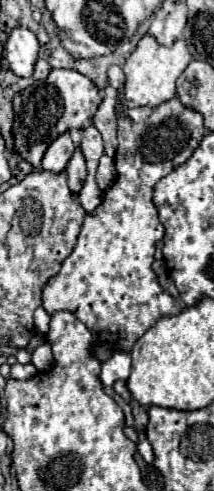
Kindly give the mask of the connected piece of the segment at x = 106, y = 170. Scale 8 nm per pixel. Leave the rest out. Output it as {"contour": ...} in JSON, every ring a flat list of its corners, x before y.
{"contour":[[103,154,99,158,99,166,97,166,97,172,95,172,95,182,101,190,107,190,117,178,117,170,115,170,115,160,107,154]]}

